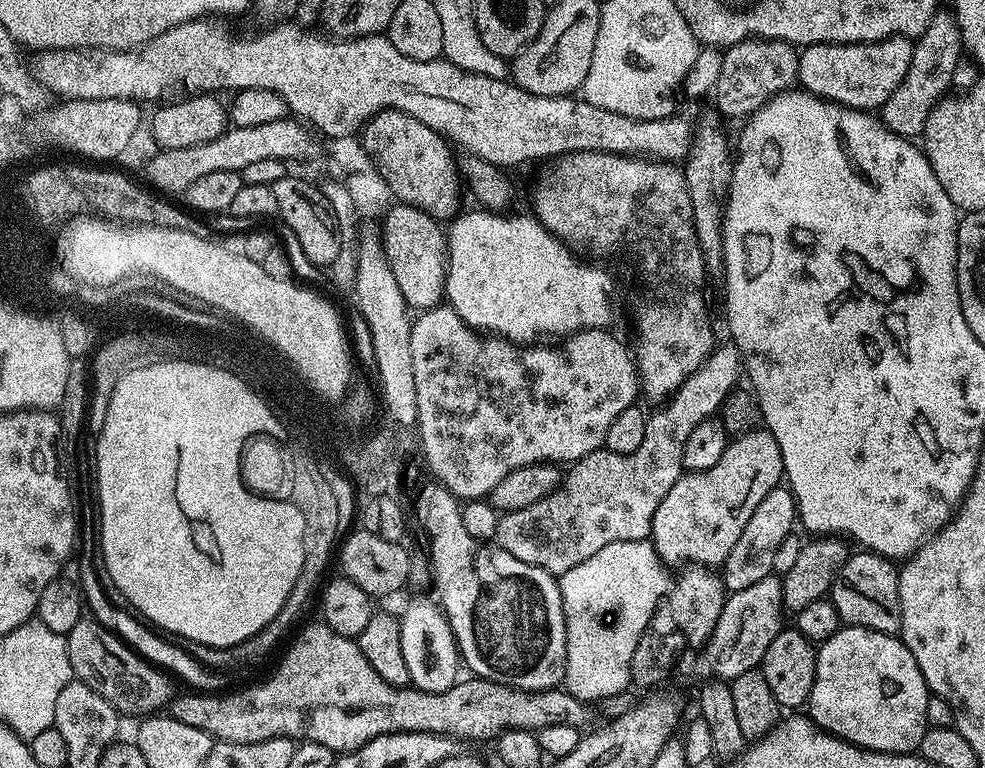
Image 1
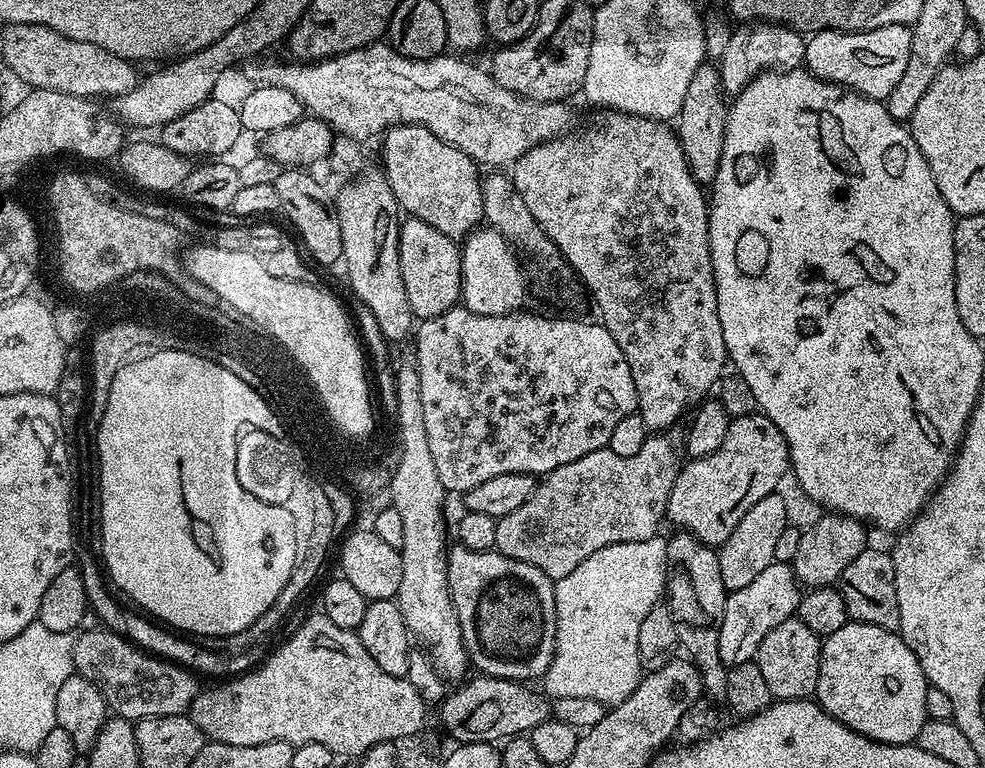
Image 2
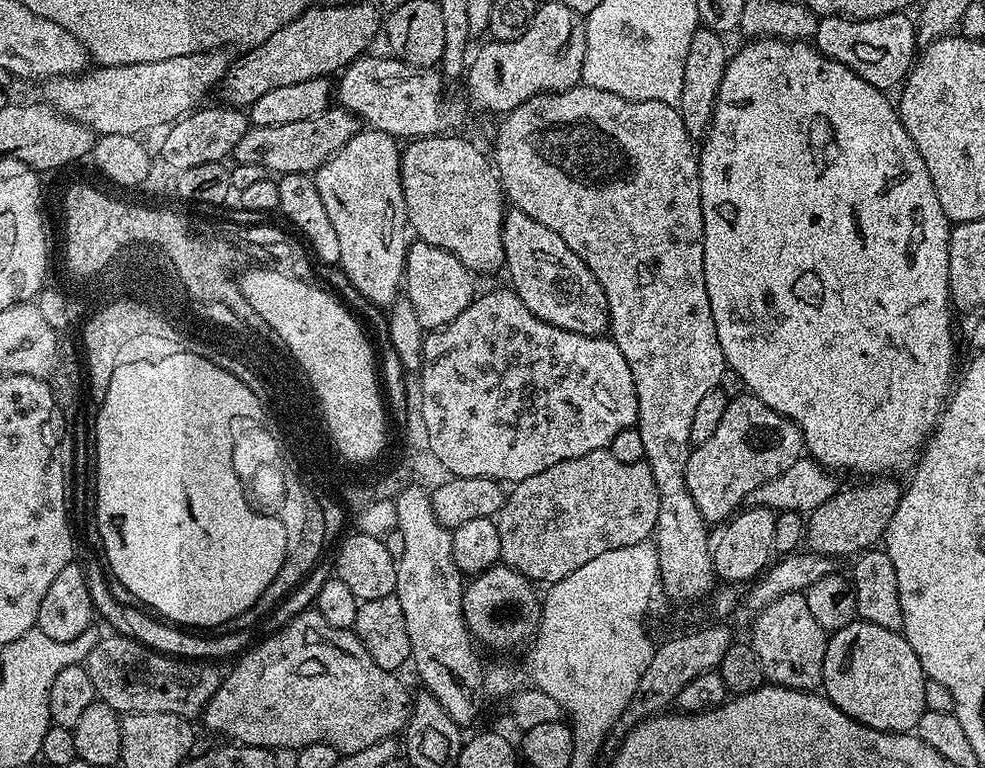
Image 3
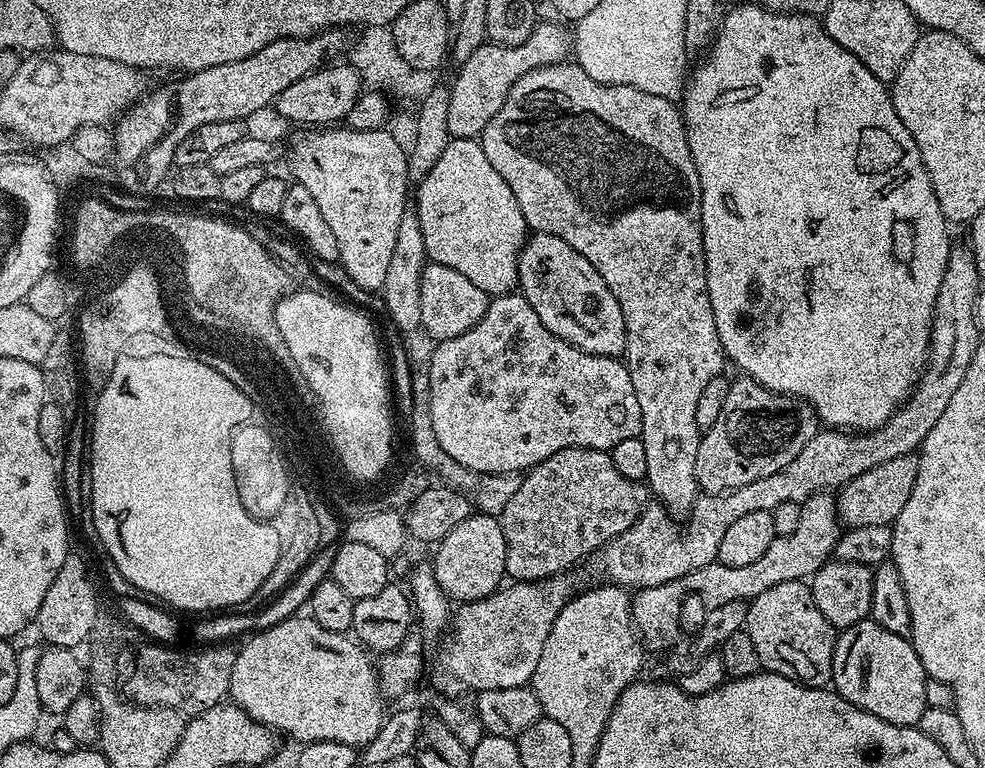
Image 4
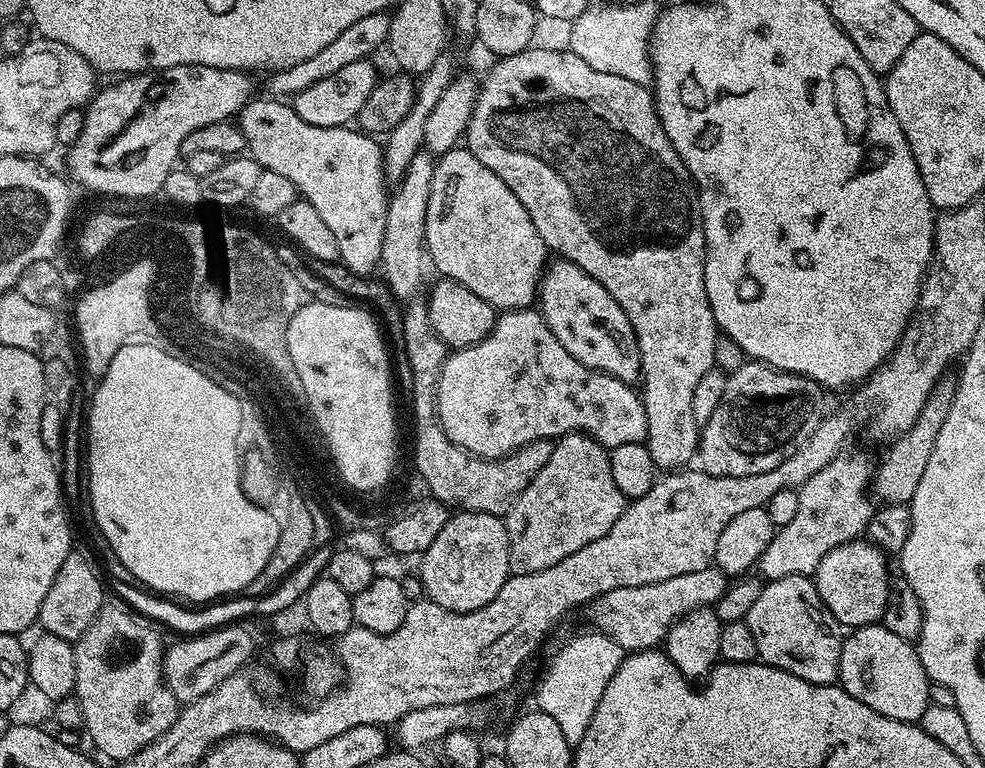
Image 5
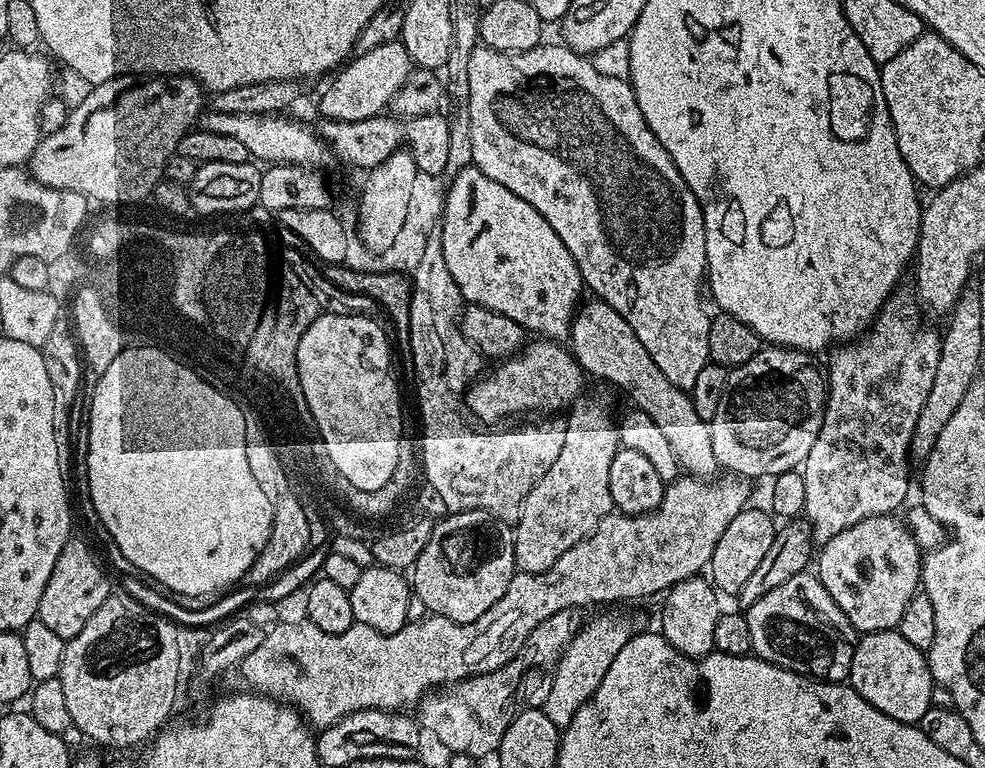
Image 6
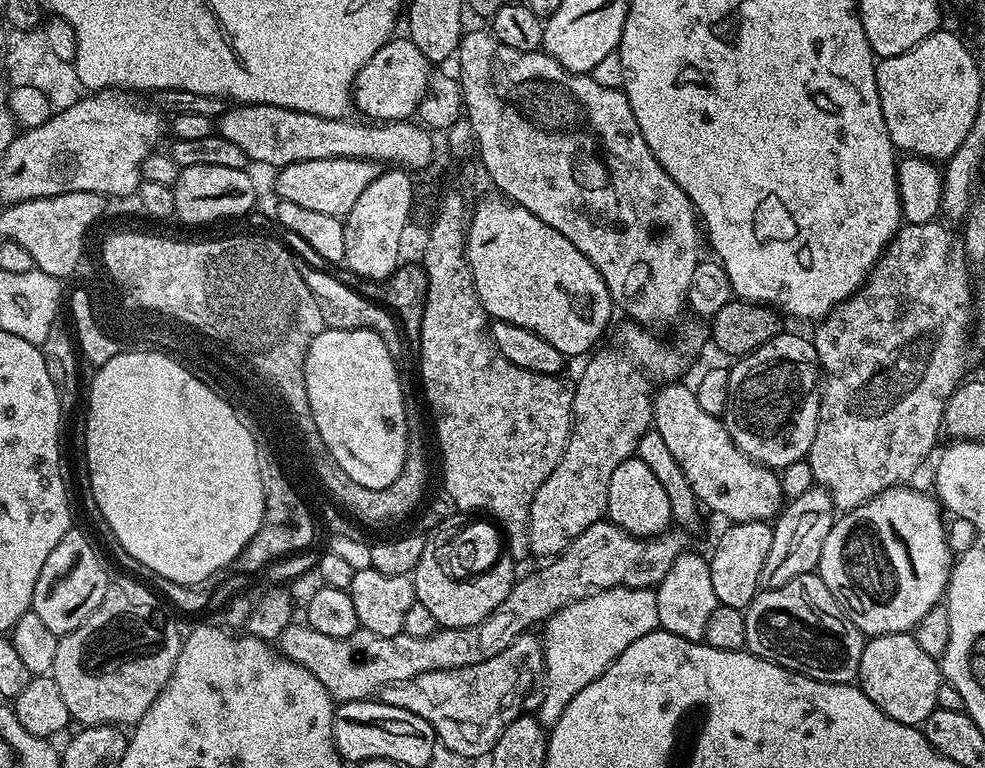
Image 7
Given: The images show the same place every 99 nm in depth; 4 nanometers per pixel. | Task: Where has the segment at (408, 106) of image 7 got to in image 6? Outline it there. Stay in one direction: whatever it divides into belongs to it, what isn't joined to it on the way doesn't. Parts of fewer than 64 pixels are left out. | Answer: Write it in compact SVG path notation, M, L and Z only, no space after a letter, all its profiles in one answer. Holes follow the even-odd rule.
M399 40L386 42L386 46L370 50L370 54L353 55L331 77L333 80L329 82L328 89L321 94L319 115L346 122L358 122L362 118L381 115L391 105L394 94L402 90L402 82L406 82L413 67L410 54L406 54L406 46Z

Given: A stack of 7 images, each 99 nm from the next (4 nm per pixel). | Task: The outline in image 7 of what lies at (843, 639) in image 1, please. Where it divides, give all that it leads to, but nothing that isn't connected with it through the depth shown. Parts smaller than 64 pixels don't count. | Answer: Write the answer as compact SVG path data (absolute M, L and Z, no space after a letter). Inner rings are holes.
M891 632L885 636L871 637L865 643L862 650L862 662L860 663L860 675L858 677L858 686L890 718L909 726L923 725L926 718L936 711L938 702L938 686L942 682L940 675L940 665L937 657L926 654L922 646L918 646L915 635L907 632Z

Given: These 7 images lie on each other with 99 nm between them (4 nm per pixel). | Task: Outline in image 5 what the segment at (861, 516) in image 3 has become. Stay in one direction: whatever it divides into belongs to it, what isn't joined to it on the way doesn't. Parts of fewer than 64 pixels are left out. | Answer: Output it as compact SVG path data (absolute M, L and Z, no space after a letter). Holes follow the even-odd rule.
M945 378L939 380L934 390L926 398L926 406L922 406L921 413L914 421L914 426L906 430L903 436L893 439L888 453L875 465L874 475L870 481L870 492L877 501L885 505L903 504L911 505L914 490L918 490L918 482L922 482L922 474L926 470L926 462L930 462L930 454L934 451L934 441L942 426L946 423L946 414L950 414L950 404L954 402L956 393L955 379Z

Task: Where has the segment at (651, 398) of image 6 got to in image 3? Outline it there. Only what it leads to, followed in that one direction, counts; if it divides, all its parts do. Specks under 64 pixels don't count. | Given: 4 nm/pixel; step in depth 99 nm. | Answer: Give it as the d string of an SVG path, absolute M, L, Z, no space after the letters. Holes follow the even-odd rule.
M509 207L504 214L502 246L506 272L508 268L512 279L511 291L516 292L542 322L587 336L603 336L609 331L608 303L602 286L598 286L598 278L594 278L590 266L586 266L550 226L534 222L534 218L520 208Z

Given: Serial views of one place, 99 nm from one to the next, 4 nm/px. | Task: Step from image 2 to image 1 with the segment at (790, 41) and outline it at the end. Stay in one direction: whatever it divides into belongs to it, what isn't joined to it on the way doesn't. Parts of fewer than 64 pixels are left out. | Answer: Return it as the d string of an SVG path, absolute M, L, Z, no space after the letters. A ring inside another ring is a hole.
M753 38L723 49L722 70L714 93L717 110L724 116L751 117L753 112L797 83L799 61L797 49L781 40Z

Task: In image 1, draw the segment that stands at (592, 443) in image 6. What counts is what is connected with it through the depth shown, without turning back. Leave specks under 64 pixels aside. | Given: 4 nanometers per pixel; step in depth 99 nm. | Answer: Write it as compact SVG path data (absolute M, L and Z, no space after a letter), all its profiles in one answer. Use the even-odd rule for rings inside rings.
M725 342L721 348L720 345L713 347L712 353L704 360L704 365L694 374L690 374L690 378L686 378L686 382L682 382L680 389L668 397L666 403L661 407L665 408L661 412L651 413L648 416L646 435L642 438L642 446L638 446L638 450L634 450L630 454L614 454L609 448L603 447L596 452L586 454L581 460L575 461L571 465L572 470L569 474L567 471L560 488L554 494L542 498L542 502L534 502L534 506L526 506L526 510L514 510L501 515L494 541L495 547L506 550L506 554L514 554L514 558L518 558L518 562L526 562L530 566L538 566L542 570L546 570L550 575L559 578L562 574L566 574L566 570L574 570L574 566L578 566L578 562L586 562L586 558L590 558L590 554L598 554L598 550L602 550L602 546L610 546L627 540L648 540L652 534L654 510L658 510L658 506L662 503L662 498L666 498L666 494L670 494L670 486L674 486L674 482L678 482L678 478L685 471L685 466L682 462L682 446L686 446L686 438L690 438L690 433L694 431L694 426L698 426L698 422L715 417L721 411L724 400L741 383L739 380L742 380L742 353L739 349L731 342Z

